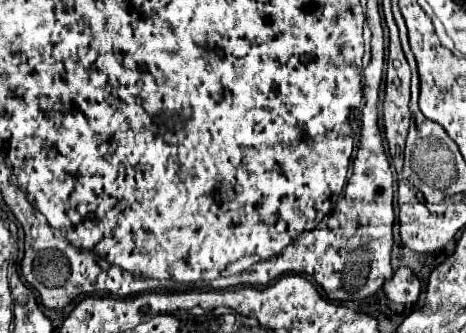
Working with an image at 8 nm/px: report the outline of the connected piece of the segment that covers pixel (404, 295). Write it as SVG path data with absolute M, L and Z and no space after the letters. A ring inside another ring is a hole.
M399 267L389 283L383 285L385 295L399 305L413 305L419 297L421 283L409 267Z

